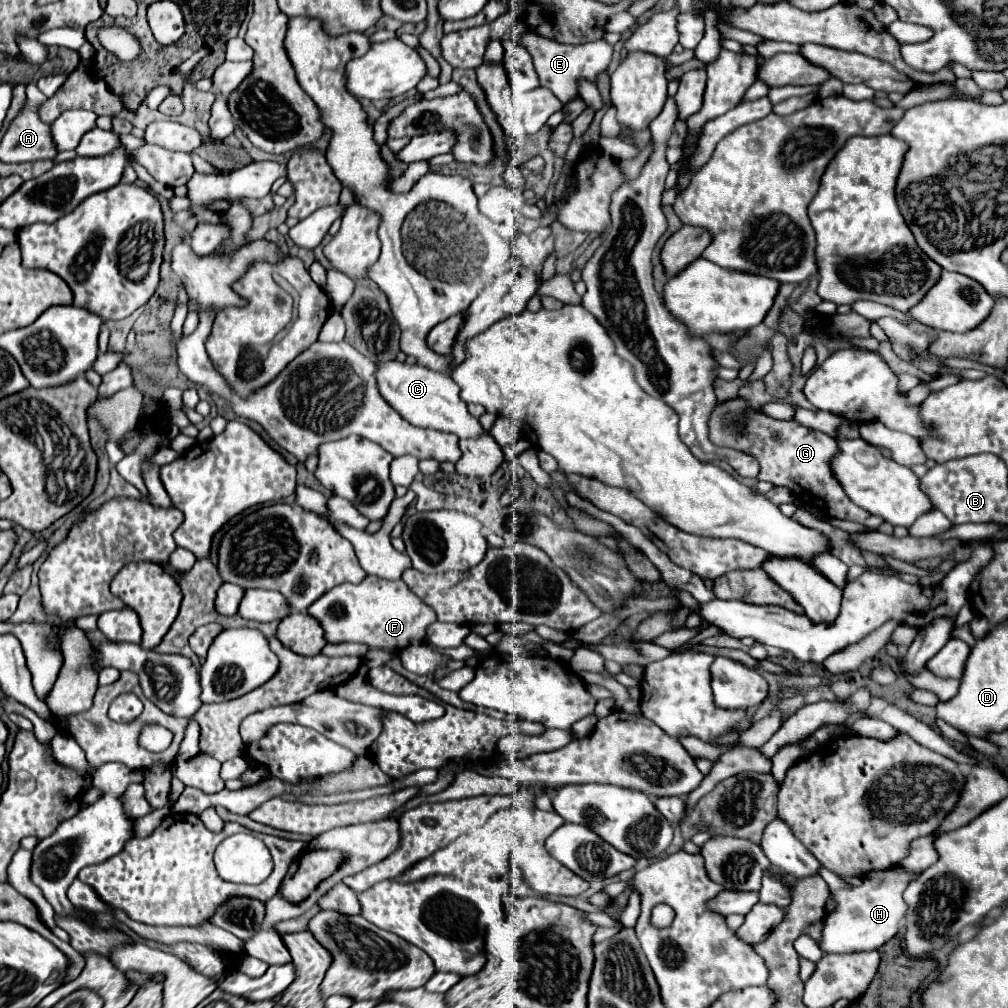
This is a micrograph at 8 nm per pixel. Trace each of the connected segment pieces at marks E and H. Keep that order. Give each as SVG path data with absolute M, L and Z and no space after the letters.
M528 32L520 38L520 44L524 44L528 48L528 52L532 54L534 66L540 76L540 84L550 88L562 100L562 104L566 104L568 100L572 100L578 94L578 86L576 86L578 78L588 78L588 80L596 82L596 76L608 68L610 58L612 58L612 46L604 40L572 46L572 44L560 44L556 40L548 40L536 32Z
M826 868L820 870L820 876L826 880L836 900L836 910L826 916L822 938L818 940L818 946L824 954L852 954L876 950L880 948L880 944L896 936L896 932L902 928L904 914L908 908L902 898L902 892L906 890L908 882L916 878L916 874L906 874L898 868L888 868L882 872L866 874L860 886L848 884Z

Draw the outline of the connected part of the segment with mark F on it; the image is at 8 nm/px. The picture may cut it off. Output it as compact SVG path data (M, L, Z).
M366 576L360 584L340 584L328 590L308 608L308 614L324 628L326 642L358 642L370 650L402 650L410 644L422 644L428 626L436 622L436 612L414 596L404 580L392 582L378 576Z

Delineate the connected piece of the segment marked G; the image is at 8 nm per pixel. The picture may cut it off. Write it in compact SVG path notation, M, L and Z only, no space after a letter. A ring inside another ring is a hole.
M742 398L718 404L710 416L708 426L710 426L710 440L714 444L728 446L756 458L760 464L758 478L768 480L776 486L790 488L796 500L802 502L804 506L826 512L838 520L864 524L874 530L884 522L880 520L880 516L874 516L864 508L852 504L844 488L838 484L836 476L832 476L830 462L838 452L838 442L828 434L806 428L798 422L784 422L756 410L752 412L750 404Z

